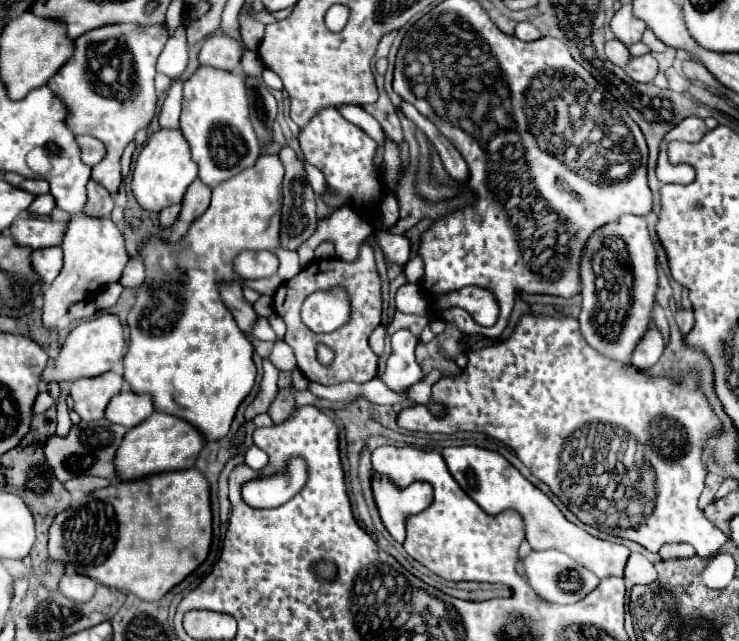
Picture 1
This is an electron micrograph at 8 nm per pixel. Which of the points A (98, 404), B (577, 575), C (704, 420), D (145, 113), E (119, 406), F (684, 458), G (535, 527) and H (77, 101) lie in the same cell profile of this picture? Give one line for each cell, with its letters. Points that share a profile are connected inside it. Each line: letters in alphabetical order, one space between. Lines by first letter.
A
B
C F
D H
E
G

